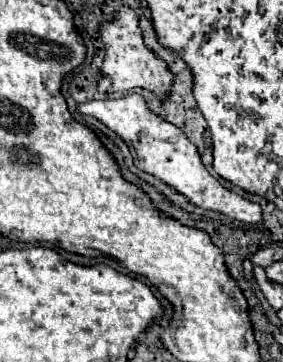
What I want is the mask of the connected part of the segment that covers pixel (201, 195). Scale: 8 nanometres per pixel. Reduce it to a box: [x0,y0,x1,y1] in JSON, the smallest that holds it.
[76,94,262,224]

